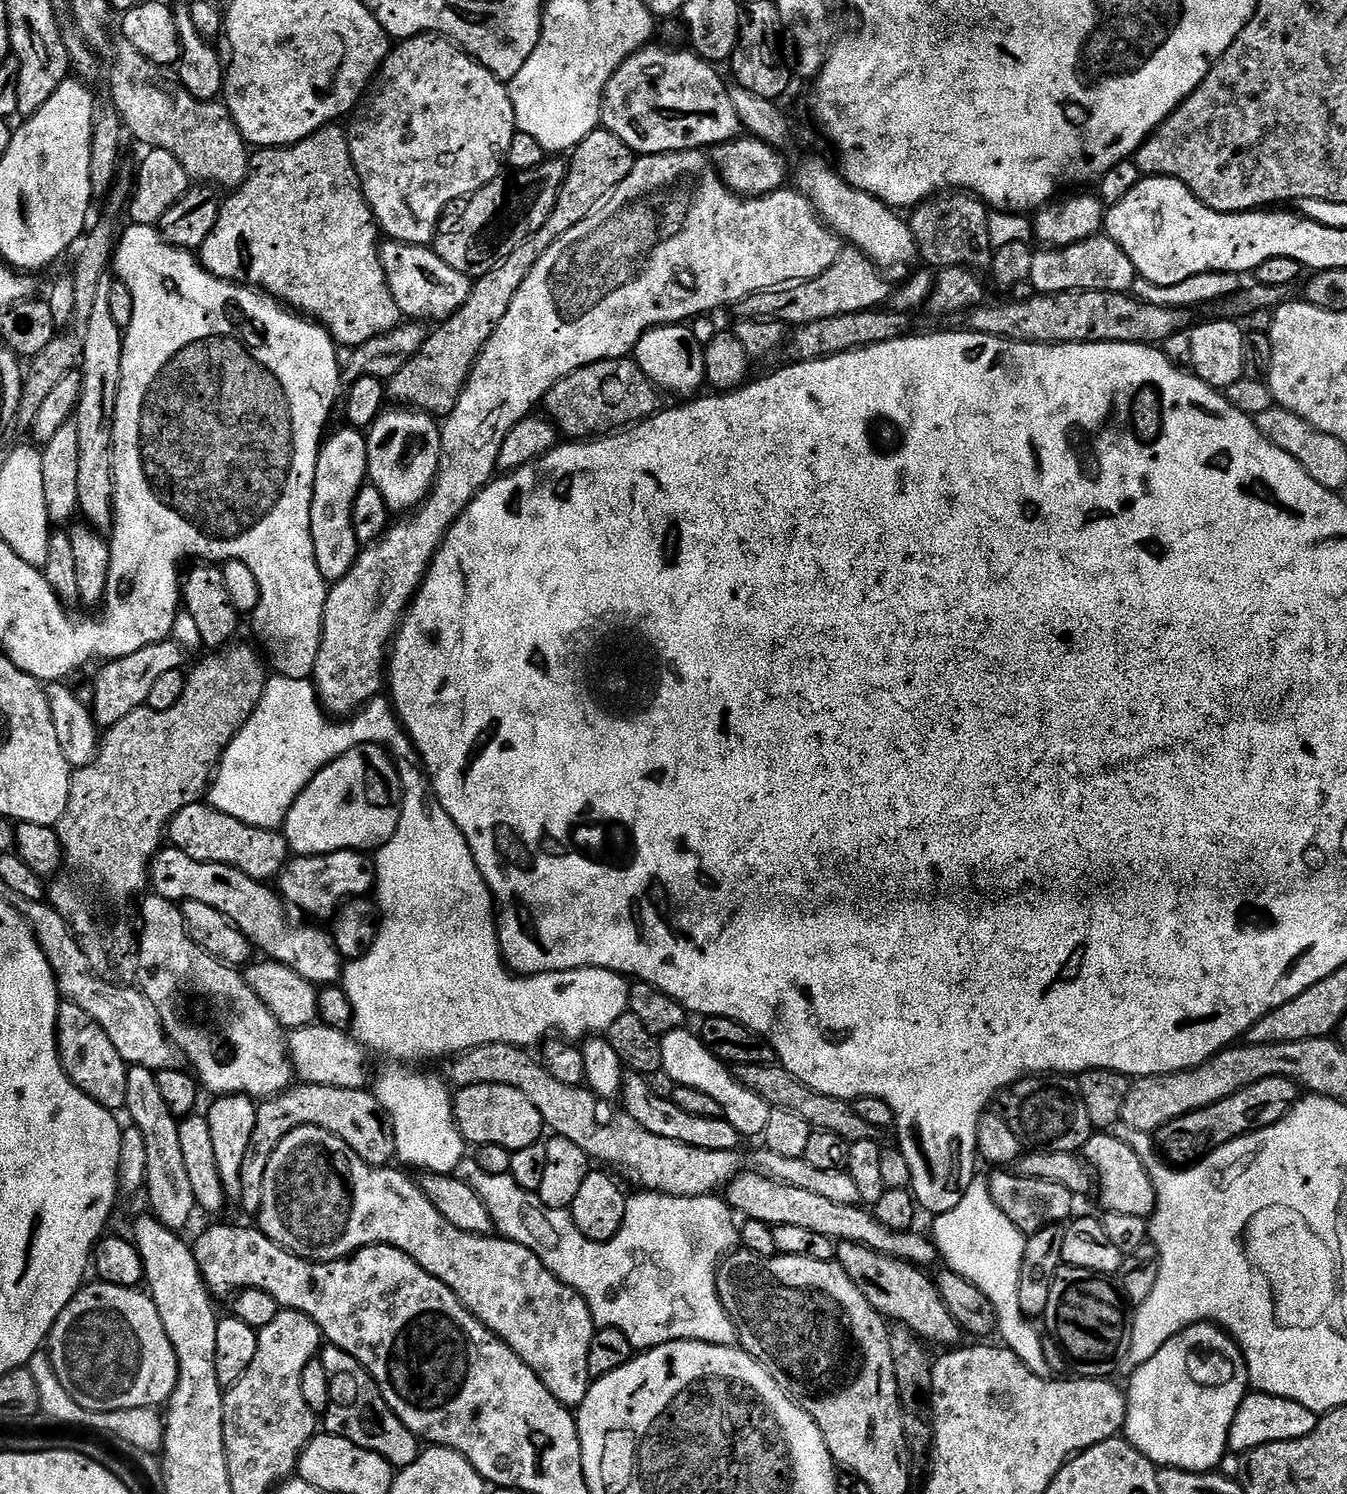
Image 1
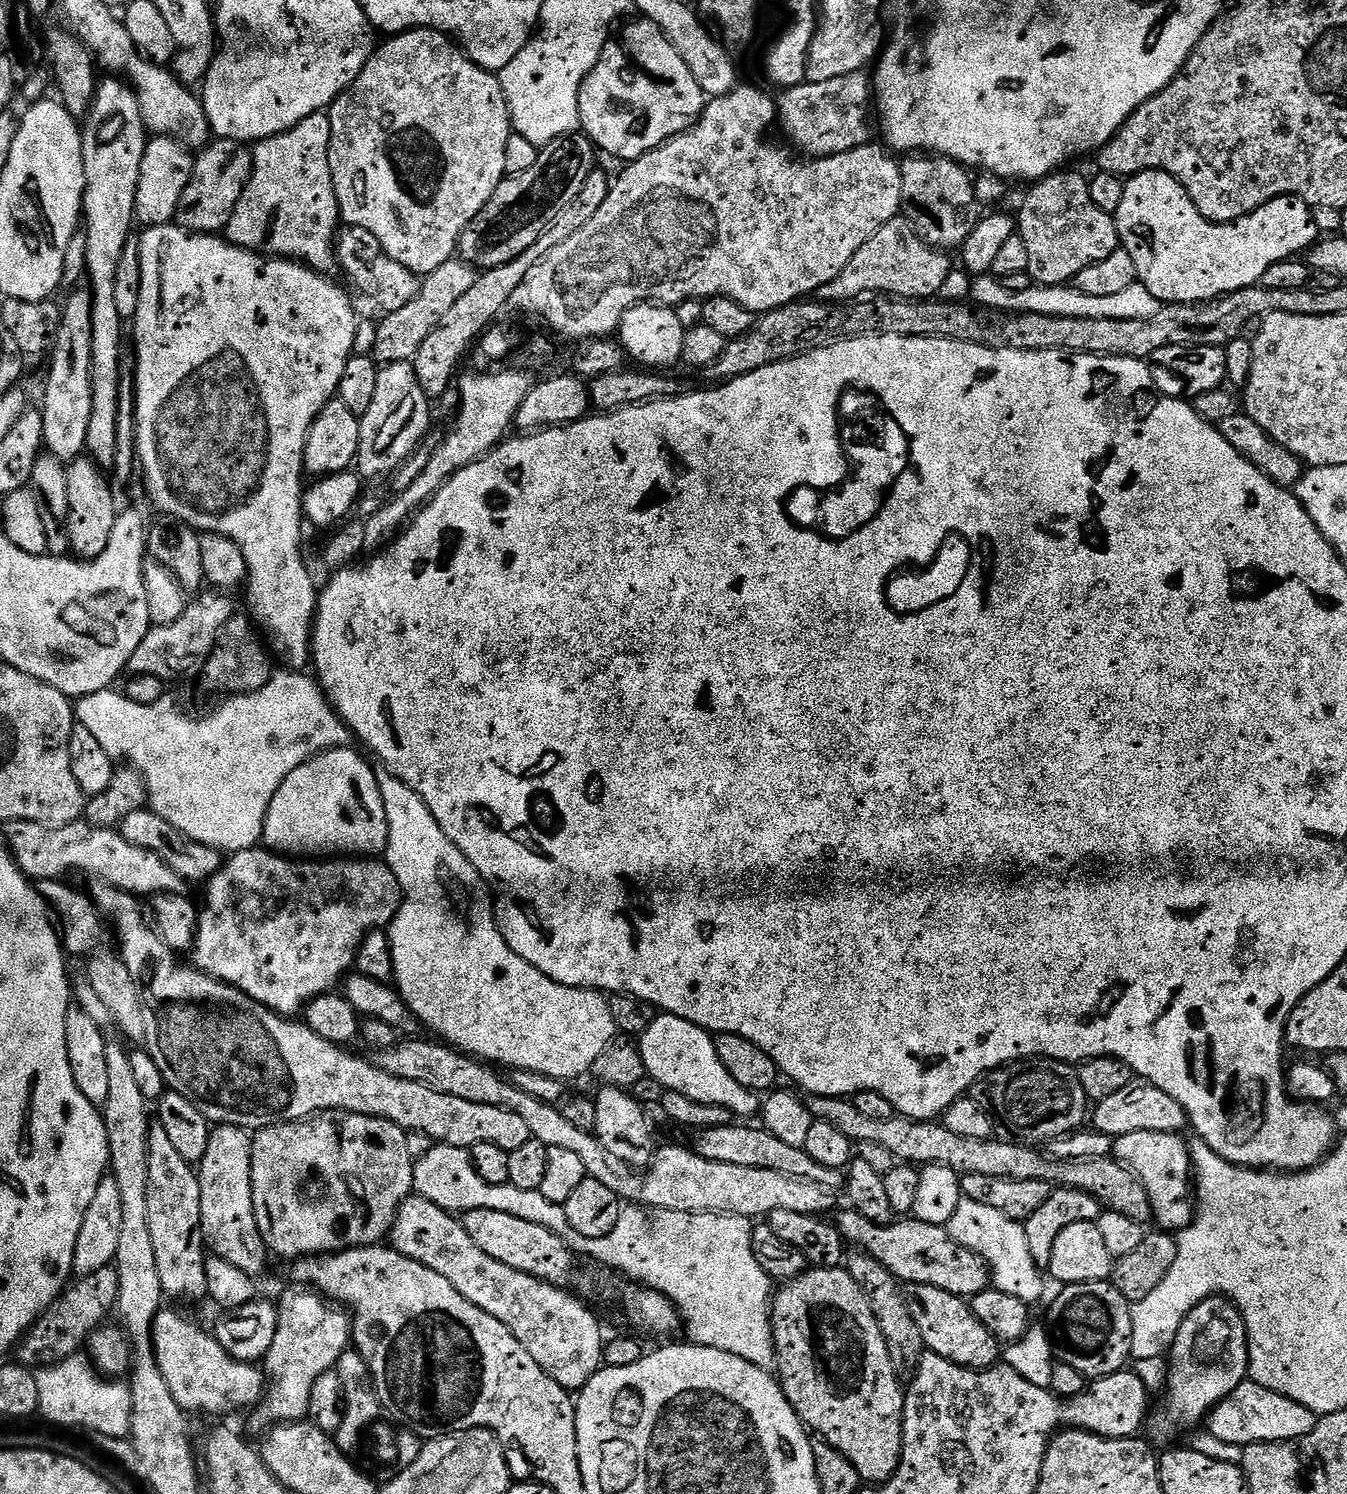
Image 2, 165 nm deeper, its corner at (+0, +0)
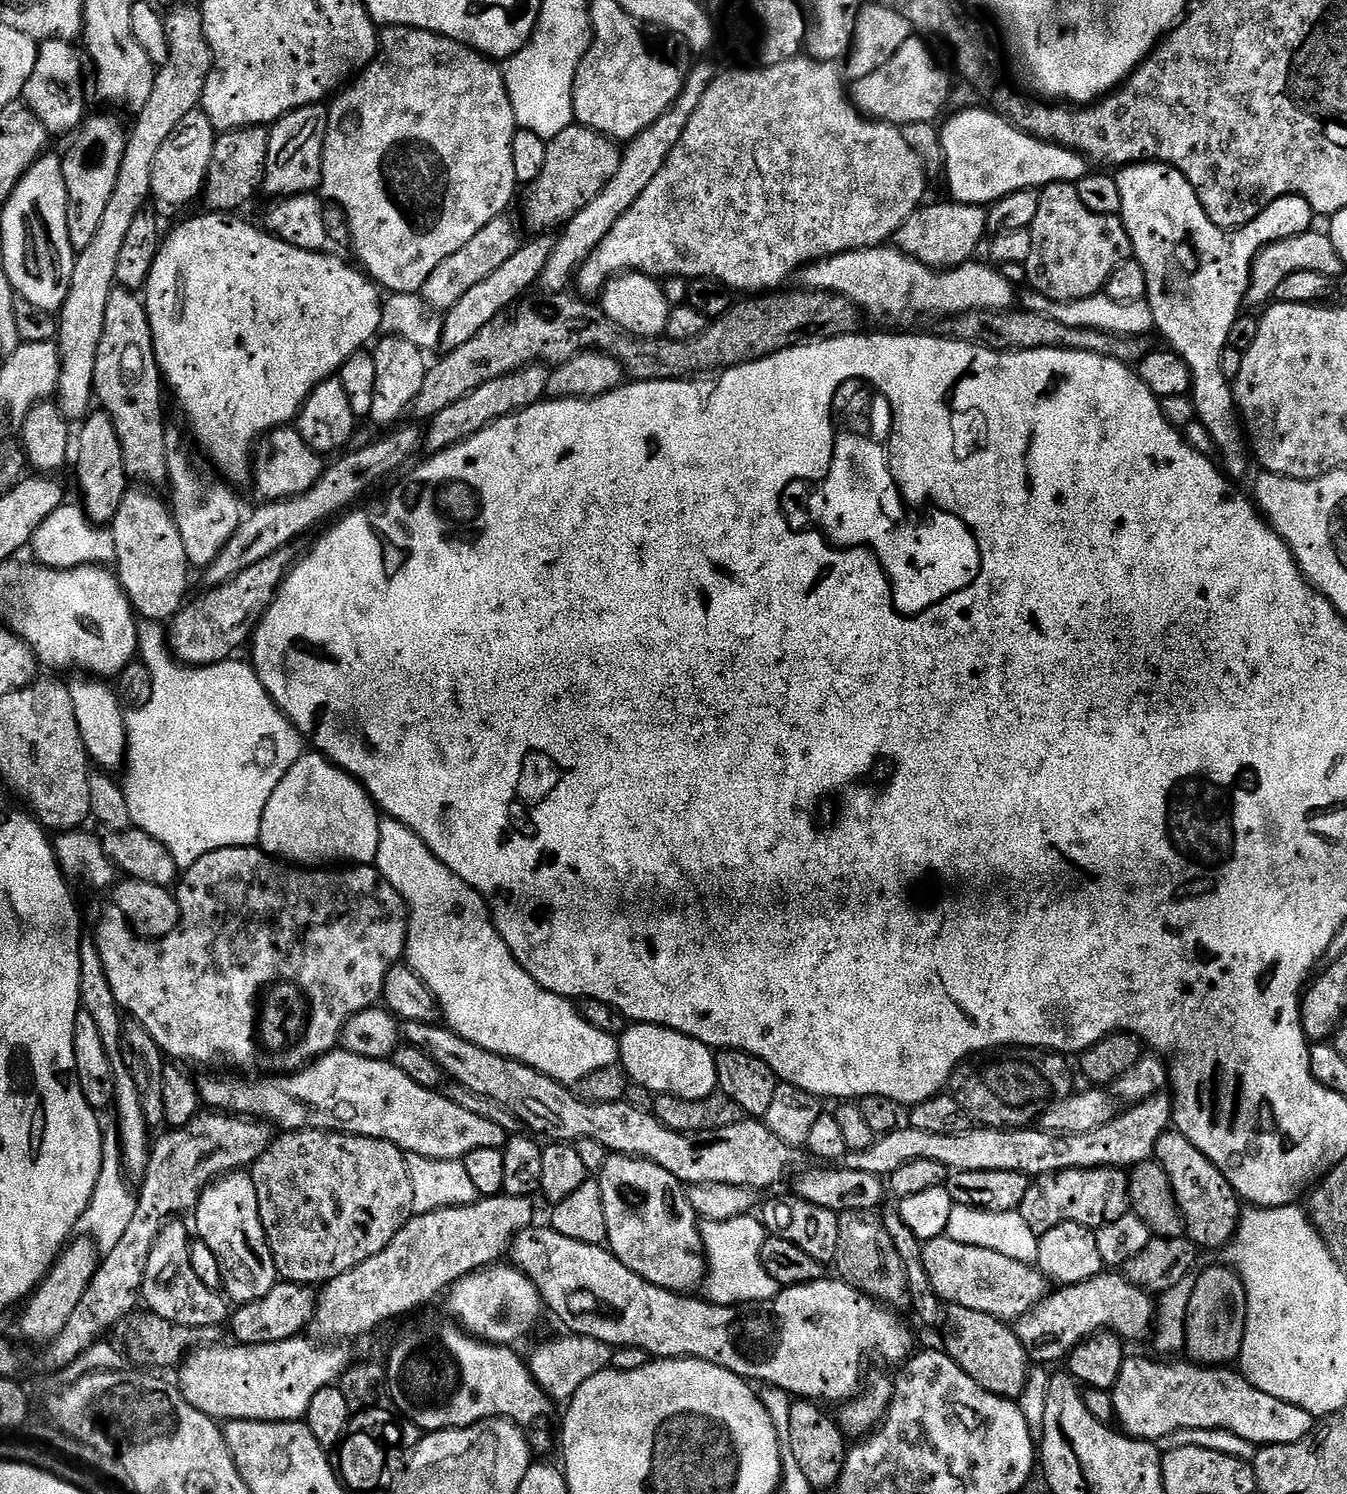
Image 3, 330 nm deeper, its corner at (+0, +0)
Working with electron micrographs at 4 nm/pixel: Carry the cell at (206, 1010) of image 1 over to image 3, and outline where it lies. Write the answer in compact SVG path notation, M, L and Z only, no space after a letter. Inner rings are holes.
M333 1050L326 1053L325 1056L319 1056L319 1058L312 1061L308 1067L291 1074L264 1074L259 1078L245 1078L240 1074L232 1075L236 1076L204 1076L201 1080L198 1080L200 1103L205 1109L213 1112L222 1112L230 1116L251 1118L257 1122L267 1122L277 1129L280 1127L280 1130L319 1130L321 1132L346 1132L349 1136L369 1136L372 1140L385 1140L386 1142L390 1142L394 1146L398 1146L405 1154L425 1156L431 1160L463 1161L464 1156L470 1154L470 1150L503 1149L504 1145L507 1144L510 1139L509 1132L502 1130L502 1126L497 1126L495 1122L490 1122L487 1118L481 1118L479 1114L470 1114L470 1110L462 1110L462 1106L450 1102L447 1095L441 1094L439 1091L418 1086L418 1082L414 1082L406 1074L402 1074L402 1070L398 1070L398 1066L391 1059L375 1060L374 1058L362 1058L353 1052ZM220 1088L240 1088L240 1092L244 1096L232 1096L229 1100L223 1100L223 1098L219 1096Z

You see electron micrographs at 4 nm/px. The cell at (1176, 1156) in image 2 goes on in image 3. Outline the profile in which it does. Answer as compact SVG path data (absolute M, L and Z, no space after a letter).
M1175 1130L1164 1132L1162 1138L1158 1138L1154 1160L1162 1166L1162 1170L1166 1170L1166 1178L1170 1178L1174 1198L1184 1219L1187 1239L1200 1250L1226 1249L1240 1224L1242 1201L1228 1179L1218 1170L1218 1166L1214 1166L1214 1162L1210 1162L1210 1158L1206 1158L1206 1154L1194 1146L1194 1142Z

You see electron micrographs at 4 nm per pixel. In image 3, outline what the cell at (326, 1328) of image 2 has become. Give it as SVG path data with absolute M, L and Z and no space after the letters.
M486 1196L477 1199L475 1204L467 1204L461 1208L443 1208L427 1212L421 1216L413 1215L391 1244L386 1246L374 1258L366 1258L354 1270L346 1270L338 1278L328 1281L319 1289L316 1301L316 1314L310 1325L315 1339L320 1342L348 1342L359 1336L368 1336L375 1328L383 1326L387 1320L395 1316L404 1316L407 1312L416 1312L423 1304L428 1304L436 1295L447 1293L457 1280L468 1276L471 1272L489 1267L501 1259L500 1256L509 1251L512 1239L522 1230L533 1227L533 1201L526 1196Z

